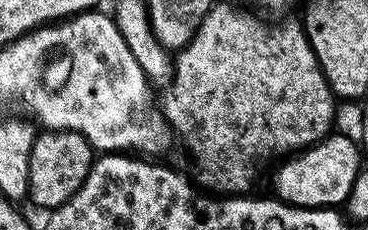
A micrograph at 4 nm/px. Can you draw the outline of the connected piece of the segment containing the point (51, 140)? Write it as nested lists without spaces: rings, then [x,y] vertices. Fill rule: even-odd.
[[[45,130],[43,133],[37,134],[30,153],[30,177],[28,178],[27,198],[32,199],[32,203],[36,207],[48,207],[47,209],[60,207],[66,201],[70,201],[70,197],[74,197],[74,193],[78,193],[78,189],[84,184],[86,177],[90,173],[93,162],[94,148],[88,144],[86,137],[82,137],[78,131]]]

